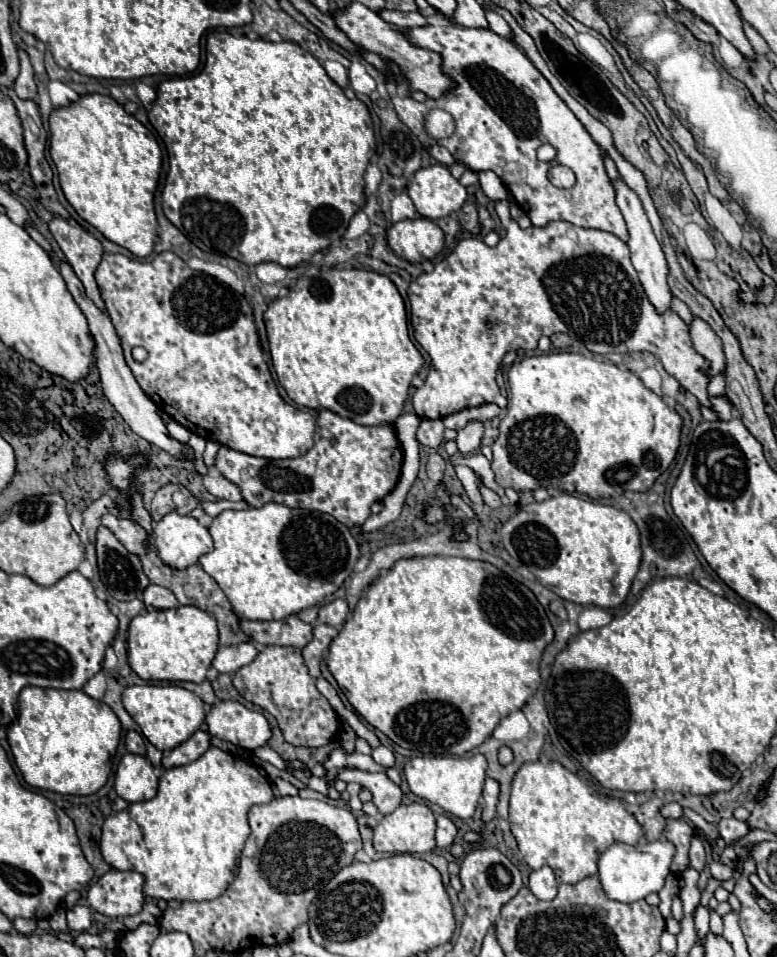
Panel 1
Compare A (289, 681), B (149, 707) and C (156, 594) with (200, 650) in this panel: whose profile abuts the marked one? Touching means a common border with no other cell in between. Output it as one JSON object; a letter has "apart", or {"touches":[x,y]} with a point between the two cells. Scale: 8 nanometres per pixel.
{"A":"apart","B":{"touches":[165,681]},"C":{"touches":[162,609]}}

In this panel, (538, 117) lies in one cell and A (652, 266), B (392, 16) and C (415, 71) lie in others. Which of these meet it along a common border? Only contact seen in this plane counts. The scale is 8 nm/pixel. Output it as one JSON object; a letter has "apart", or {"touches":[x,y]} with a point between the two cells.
{"A":{"touches":[620,211]},"B":{"touches":[414,27]},"C":{"touches":[441,65]}}

